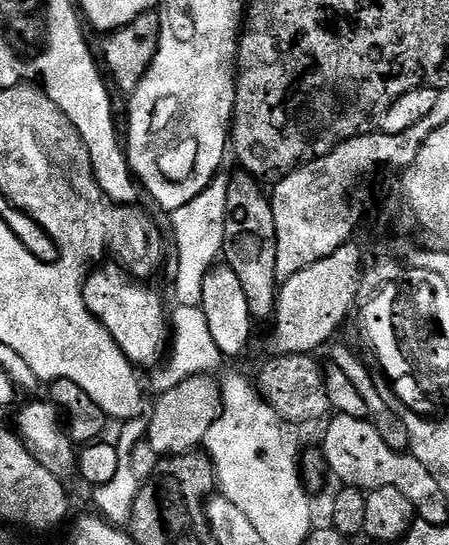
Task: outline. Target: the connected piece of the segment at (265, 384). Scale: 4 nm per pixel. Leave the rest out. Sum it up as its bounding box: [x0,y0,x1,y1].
[256,354,332,426]

